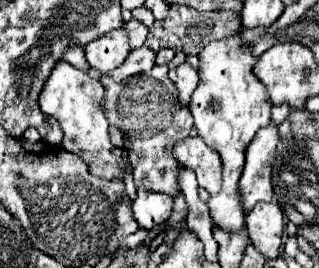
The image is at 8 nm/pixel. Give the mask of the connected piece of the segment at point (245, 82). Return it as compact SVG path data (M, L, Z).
M238 35L224 39L224 41L212 41L206 45L206 49L200 51L200 83L192 93L190 101L190 113L194 117L198 135L204 139L204 143L212 149L216 149L222 157L222 189L218 195L208 199L208 209L212 215L214 225L220 229L226 229L228 233L238 233L238 229L244 227L244 207L242 207L242 195L238 189L238 181L244 169L244 151L248 143L254 139L256 131L270 121L270 99L266 97L264 85L254 77L252 67L256 59L250 55L250 47L242 45L242 39Z

